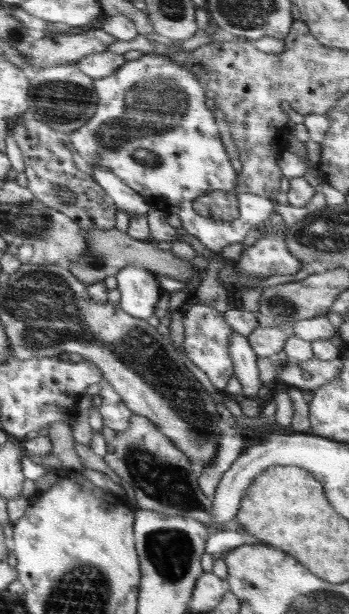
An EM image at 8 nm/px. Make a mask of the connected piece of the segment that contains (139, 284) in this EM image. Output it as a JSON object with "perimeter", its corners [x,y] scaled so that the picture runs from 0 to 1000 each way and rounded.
{"perimeter":[[[372,432],[347,436],[330,451],[350,482],[341,502],[352,508],[393,520],[424,520],[444,513],[467,476],[444,445]]]}

